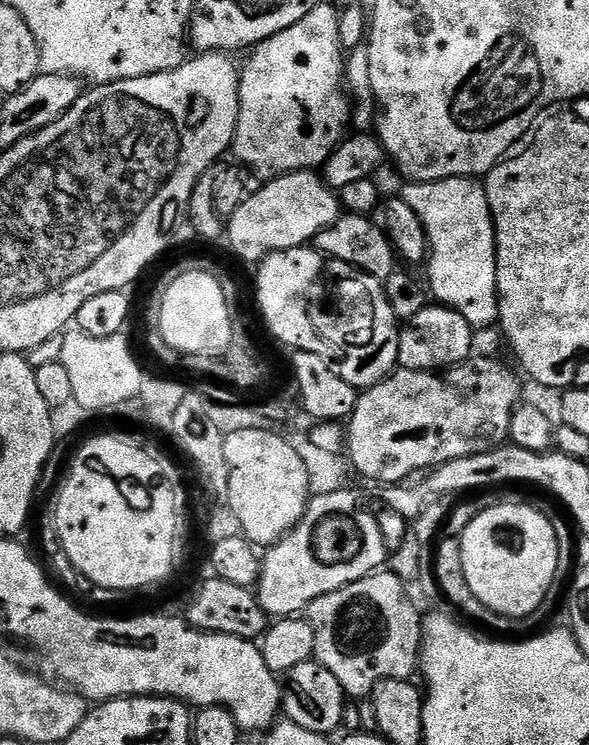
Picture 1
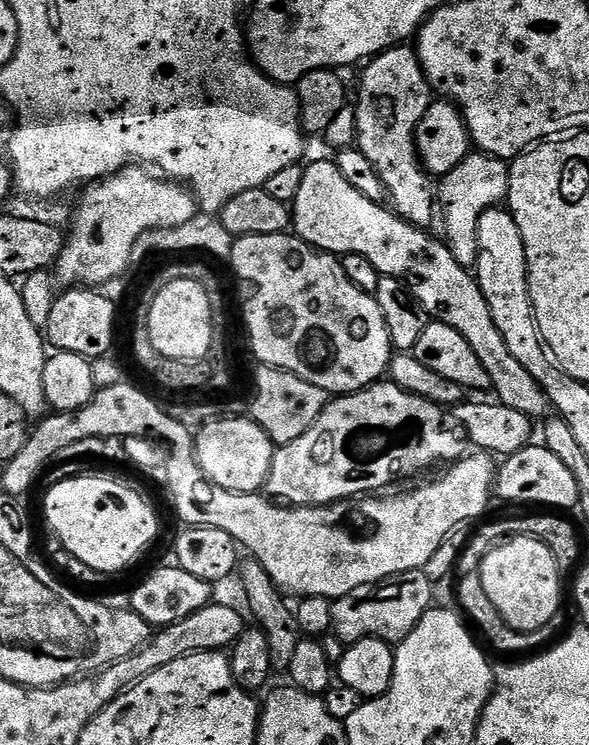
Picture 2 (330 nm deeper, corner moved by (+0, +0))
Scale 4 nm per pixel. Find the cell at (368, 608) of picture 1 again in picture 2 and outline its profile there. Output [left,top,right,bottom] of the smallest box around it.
[332,570,433,646]

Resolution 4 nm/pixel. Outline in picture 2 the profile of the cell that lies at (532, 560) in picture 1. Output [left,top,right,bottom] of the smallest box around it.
[478,536,562,632]

